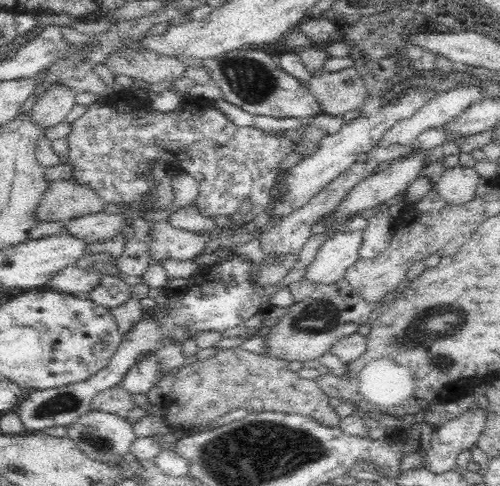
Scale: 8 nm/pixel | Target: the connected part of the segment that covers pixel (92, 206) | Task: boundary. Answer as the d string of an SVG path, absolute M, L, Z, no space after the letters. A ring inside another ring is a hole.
M73 176L49 182L42 195L36 218L38 221L68 221L104 210L107 203L88 184L78 182Z

